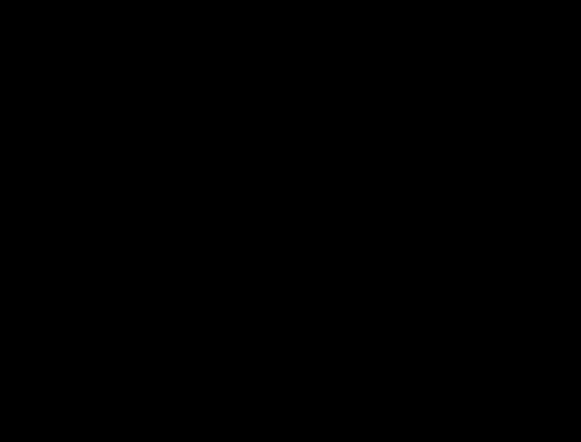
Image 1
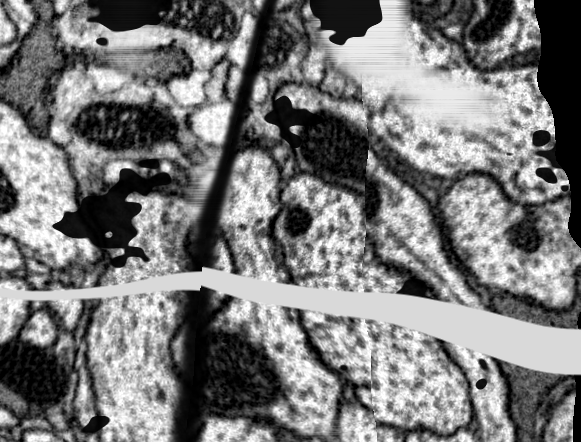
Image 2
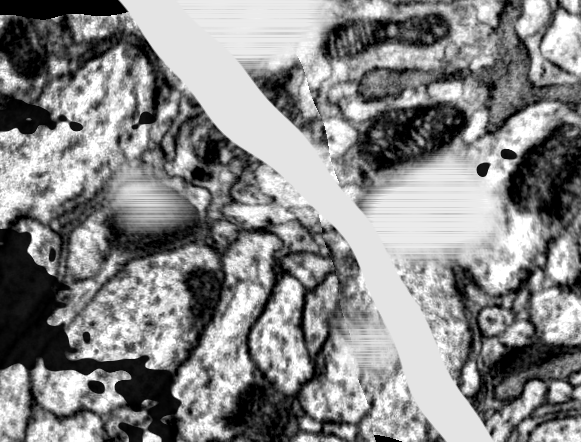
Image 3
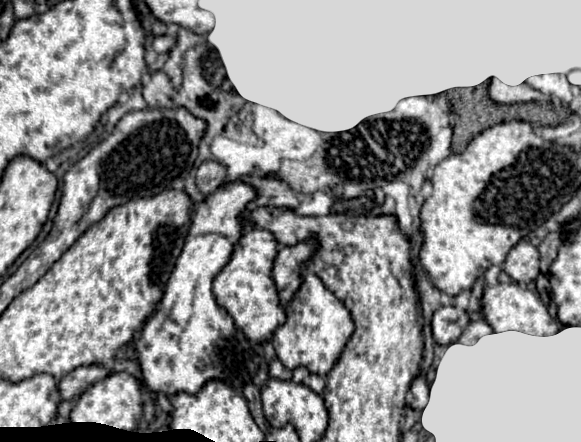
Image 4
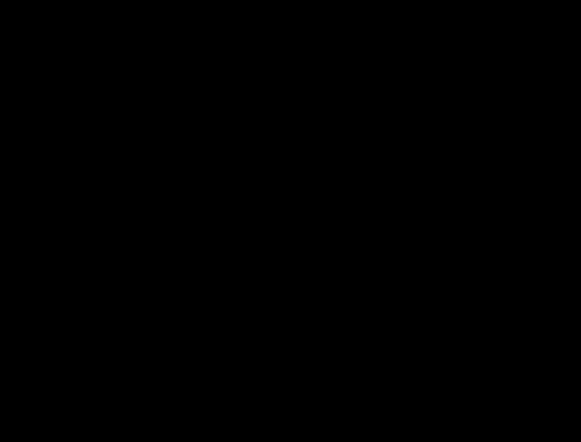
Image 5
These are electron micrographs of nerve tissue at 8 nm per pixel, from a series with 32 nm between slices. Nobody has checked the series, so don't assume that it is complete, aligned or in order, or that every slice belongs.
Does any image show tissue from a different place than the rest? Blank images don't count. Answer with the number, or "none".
none

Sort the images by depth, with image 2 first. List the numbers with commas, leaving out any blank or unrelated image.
2, 3, 4

